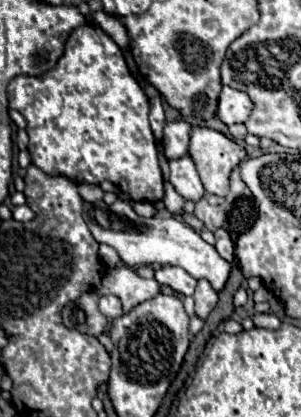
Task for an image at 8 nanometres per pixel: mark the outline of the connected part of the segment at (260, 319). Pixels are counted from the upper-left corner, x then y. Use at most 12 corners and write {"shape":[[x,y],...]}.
{"shape":[[273,313],[254,314],[256,327],[277,330],[282,322]]}

